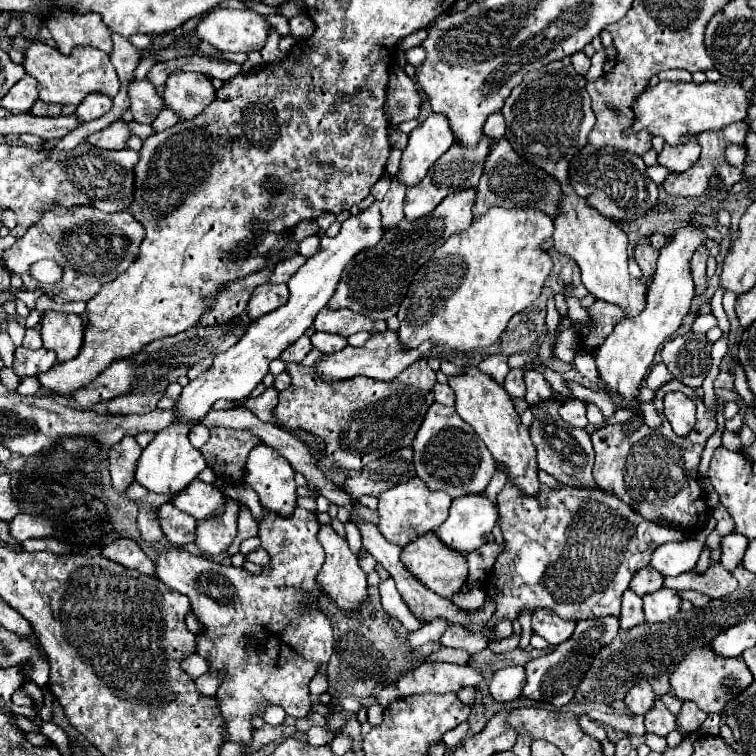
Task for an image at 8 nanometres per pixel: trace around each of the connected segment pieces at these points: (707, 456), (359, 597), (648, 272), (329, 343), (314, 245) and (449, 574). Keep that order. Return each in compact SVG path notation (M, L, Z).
M718 429L713 433L713 435L708 439L704 451L702 453L702 458L698 467L698 478L706 477L710 461L714 454L716 448L721 446L722 432Z
M322 525L318 531L318 539L326 551L326 561L322 565L322 571L318 573L318 581L322 585L322 591L330 595L332 601L336 601L338 607L344 611L360 607L360 603L366 599L366 573L358 565L358 557L350 551L346 537L338 535L330 525Z
M644 239L644 241L638 243L638 247L634 249L634 259L636 259L636 263L640 265L640 269L644 273L644 283L648 285L648 281L652 277L652 271L656 267L656 259L658 259L658 253L650 247L648 239Z
M314 333L312 337L310 337L310 341L312 341L312 345L318 349L318 351L322 351L322 353L336 353L336 351L342 351L348 343L346 343L346 339L344 337L340 337L340 335L330 335L330 333Z
M312 235L312 237L306 237L300 247L298 247L298 253L304 255L304 257L312 257L316 251L318 251L318 245L320 245L320 237L318 235Z
M432 531L428 535L420 535L420 539L408 543L408 547L404 547L400 559L406 565L406 569L410 573L414 573L428 589L432 589L440 597L450 599L468 577L468 559L466 559L468 555L458 555L458 553L460 551L452 551L450 547L444 547L444 543L440 543L440 539L436 539L436 533Z

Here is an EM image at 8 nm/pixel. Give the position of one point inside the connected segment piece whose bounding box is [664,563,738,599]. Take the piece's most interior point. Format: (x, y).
(716, 582)

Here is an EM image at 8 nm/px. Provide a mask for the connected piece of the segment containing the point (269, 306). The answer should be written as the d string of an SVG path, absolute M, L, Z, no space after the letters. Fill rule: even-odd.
M264 283L264 285L254 289L246 313L252 319L258 319L258 317L274 311L276 307L284 305L286 299L288 299L288 287L284 283L276 283L276 285L274 283Z

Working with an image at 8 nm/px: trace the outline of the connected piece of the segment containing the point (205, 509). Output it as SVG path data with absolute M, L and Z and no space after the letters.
M194 479L194 483L190 483L180 495L172 499L172 505L200 521L216 517L216 513L224 509L226 499L228 497L216 485L208 485L200 479Z

